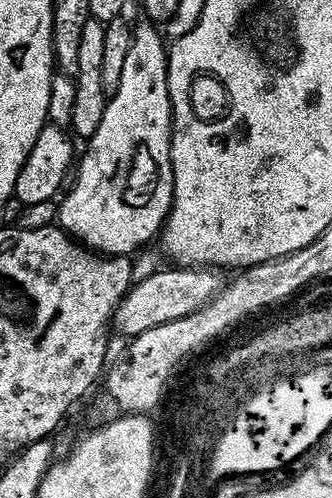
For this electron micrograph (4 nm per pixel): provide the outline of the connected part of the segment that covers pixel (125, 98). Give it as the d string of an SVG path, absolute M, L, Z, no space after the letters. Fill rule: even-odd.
M146 18L134 21L131 30L131 41L129 51L125 57L123 69L121 69L121 82L117 82L115 95L110 97L105 106L105 114L101 114L101 126L89 137L91 144L87 148L87 153L83 156L83 161L79 164L79 173L75 176L75 181L71 184L71 189L67 192L67 197L59 204L58 227L62 228L68 236L79 241L80 244L100 253L109 256L126 256L135 254L142 244L147 244L151 239L160 235L161 229L166 221L167 213L171 211L173 197L175 195L175 183L173 182L173 170L171 169L171 99L169 98L169 82L167 81L167 54L169 51L168 41L164 33L159 32L154 23Z

